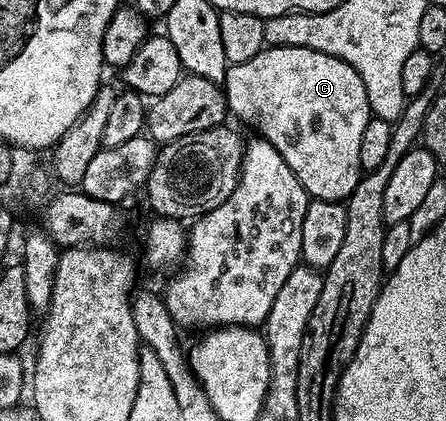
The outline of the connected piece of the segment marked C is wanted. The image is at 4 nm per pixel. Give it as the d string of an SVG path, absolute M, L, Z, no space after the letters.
M268 46L260 50L258 56L250 56L250 60L246 60L242 64L237 66L229 65L228 73L224 76L222 89L224 91L224 99L228 101L229 111L233 115L237 114L246 125L253 126L256 129L253 131L259 137L265 138L270 144L274 144L274 148L278 148L278 152L282 152L282 160L286 160L286 164L290 164L290 172L294 172L294 176L298 176L302 188L306 188L309 199L344 202L352 195L354 188L360 183L362 177L358 151L362 144L362 132L366 129L366 124L370 117L370 107L366 96L366 84L362 84L362 76L358 76L358 72L354 72L354 68L350 68L350 64L346 64L326 52L318 52L314 48Z

